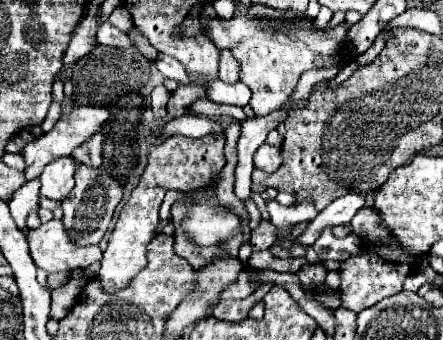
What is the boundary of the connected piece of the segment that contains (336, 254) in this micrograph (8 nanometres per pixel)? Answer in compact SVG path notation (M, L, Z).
M324 229L324 233L314 243L314 251L322 261L344 261L348 257L354 257L356 251L360 251L360 239L356 235L338 239L330 233L330 229Z

